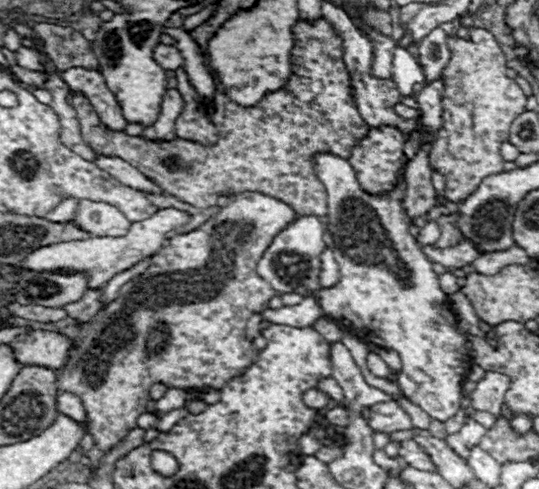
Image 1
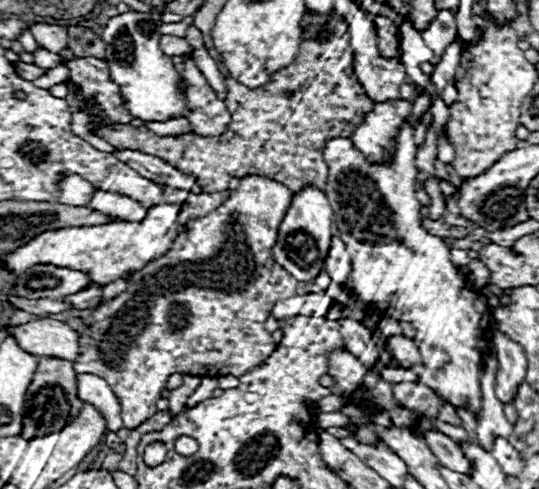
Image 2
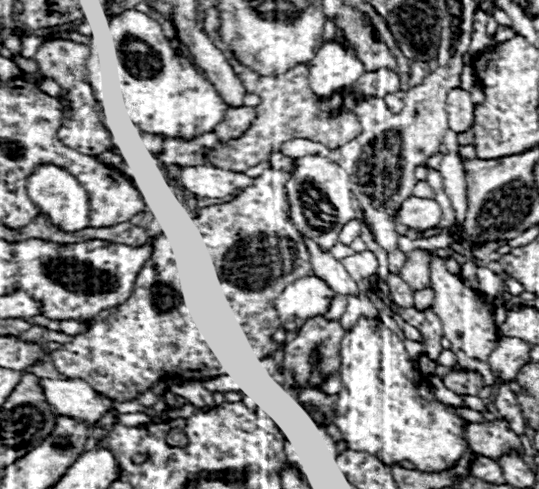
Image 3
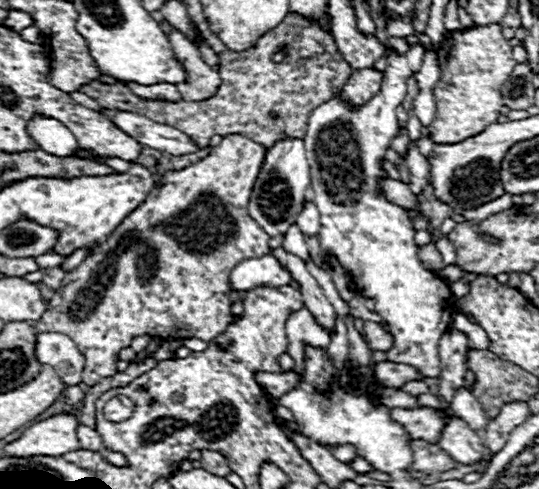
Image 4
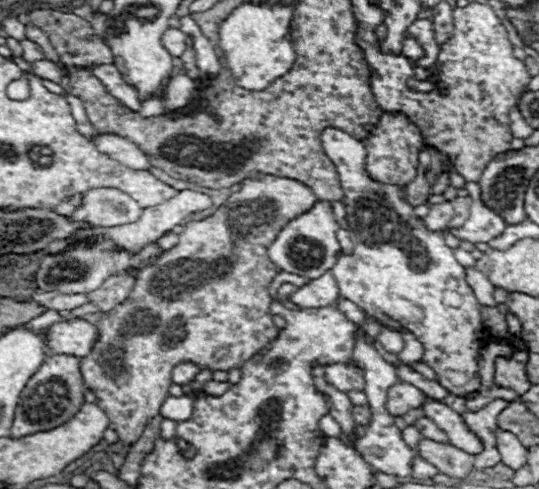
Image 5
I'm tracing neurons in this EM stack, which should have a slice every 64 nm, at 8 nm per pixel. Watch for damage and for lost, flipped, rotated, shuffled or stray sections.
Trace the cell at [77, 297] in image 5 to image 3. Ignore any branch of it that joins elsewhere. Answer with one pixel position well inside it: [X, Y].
[8, 327]

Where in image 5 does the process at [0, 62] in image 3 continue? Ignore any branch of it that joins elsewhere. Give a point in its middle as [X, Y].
[239, 134]

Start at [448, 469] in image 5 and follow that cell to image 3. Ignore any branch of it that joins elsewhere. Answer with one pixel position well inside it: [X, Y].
[487, 469]

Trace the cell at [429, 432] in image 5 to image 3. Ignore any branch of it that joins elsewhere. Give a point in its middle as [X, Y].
[488, 439]

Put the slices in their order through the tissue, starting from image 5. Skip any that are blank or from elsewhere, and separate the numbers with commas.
5, 1, 2, 4, 3

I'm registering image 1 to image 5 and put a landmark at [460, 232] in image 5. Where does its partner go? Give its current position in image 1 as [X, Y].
[445, 256]

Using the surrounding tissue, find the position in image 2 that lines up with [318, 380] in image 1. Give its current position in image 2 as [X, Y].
[335, 361]

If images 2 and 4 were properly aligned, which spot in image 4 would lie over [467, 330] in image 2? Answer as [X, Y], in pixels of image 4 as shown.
[428, 315]

